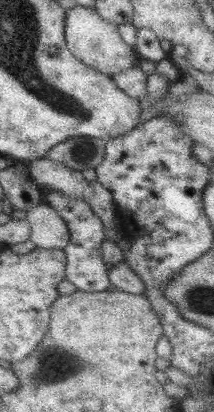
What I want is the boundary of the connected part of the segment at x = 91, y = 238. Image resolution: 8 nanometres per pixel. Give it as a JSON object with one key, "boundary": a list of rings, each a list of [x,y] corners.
{"boundary":[[[46,192],[42,196],[44,203],[56,210],[56,213],[64,220],[69,231],[69,242],[62,249],[65,255],[65,278],[80,291],[104,291],[111,283],[99,252],[102,241],[107,239],[100,219],[90,210],[86,200],[70,198],[62,192]]]}

